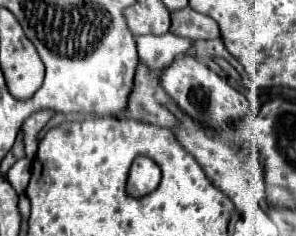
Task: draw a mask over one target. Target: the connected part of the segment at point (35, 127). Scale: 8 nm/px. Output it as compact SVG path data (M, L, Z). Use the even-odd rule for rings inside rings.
M37 112L33 116L29 116L23 126L21 126L21 132L23 132L23 142L25 142L25 156L31 160L37 152L37 134L41 132L41 128L45 126L45 122L53 116L53 112Z

